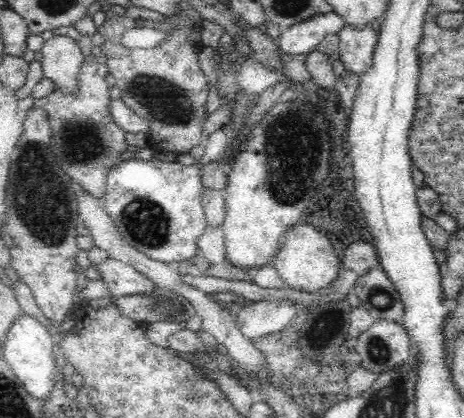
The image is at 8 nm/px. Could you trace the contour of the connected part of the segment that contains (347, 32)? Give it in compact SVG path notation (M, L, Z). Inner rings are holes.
M344 25L338 32L339 60L344 69L356 74L362 80L367 70L374 64L375 44L378 33L371 25L363 29L354 29Z

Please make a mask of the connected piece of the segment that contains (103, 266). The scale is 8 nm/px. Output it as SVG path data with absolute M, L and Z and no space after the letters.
M110 257L97 266L112 296L153 295L155 284L134 267Z

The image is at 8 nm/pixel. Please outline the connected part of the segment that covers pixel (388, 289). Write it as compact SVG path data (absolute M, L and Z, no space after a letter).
M381 265L366 270L352 292L360 298L361 306L370 312L375 321L382 318L399 321L404 312L402 297Z

